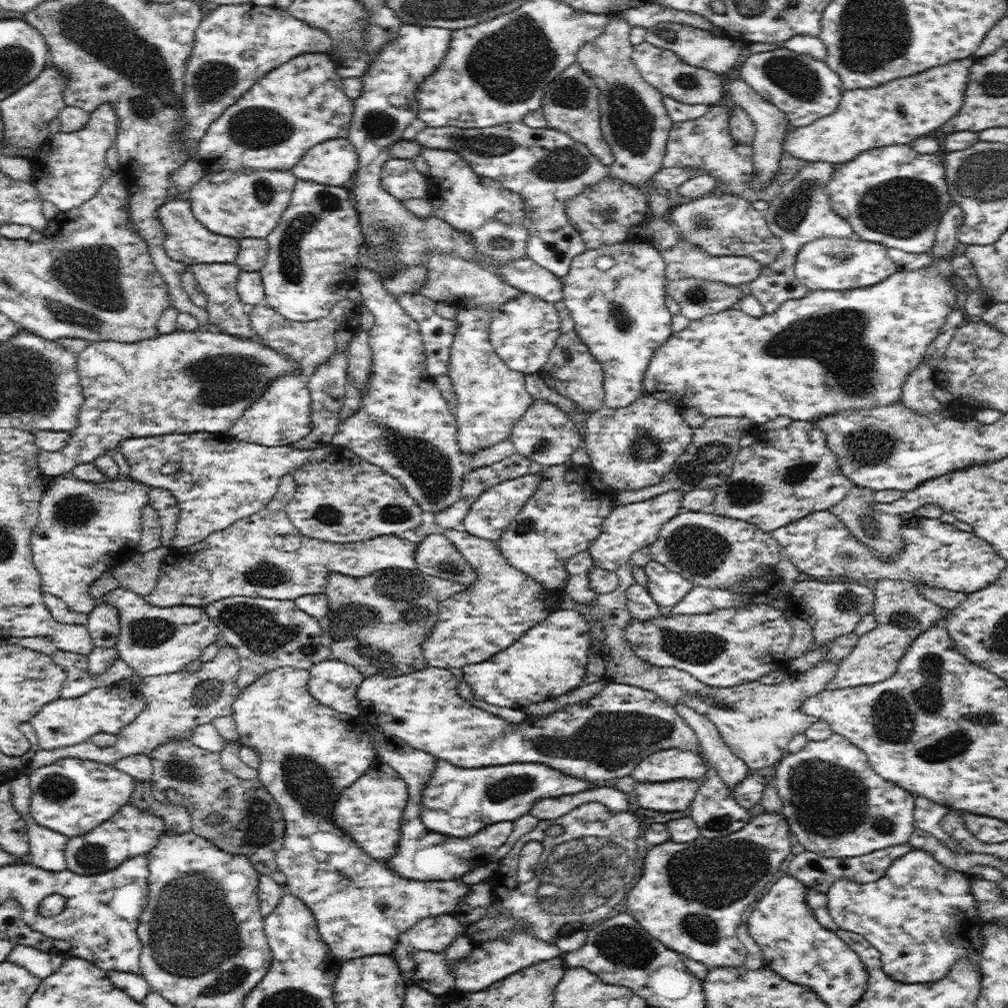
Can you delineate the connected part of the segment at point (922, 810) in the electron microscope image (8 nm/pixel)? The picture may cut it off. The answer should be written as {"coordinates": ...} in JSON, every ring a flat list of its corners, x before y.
{"coordinates":[[915,796,913,812,915,826,929,832,932,836,943,840,952,850,962,850,961,846,941,827,941,820,950,809,947,806,930,801,922,796]]}

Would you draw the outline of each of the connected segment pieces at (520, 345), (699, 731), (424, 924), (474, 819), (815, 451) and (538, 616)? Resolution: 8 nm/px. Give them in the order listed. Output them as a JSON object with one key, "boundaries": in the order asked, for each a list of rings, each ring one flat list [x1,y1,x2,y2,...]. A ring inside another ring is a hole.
{"boundaries":[[[519,294,492,312,489,339,496,354,512,369,534,374,548,362,551,350,560,336,560,315,554,304,535,295]],[[681,702,675,704,674,708,694,730,701,756,706,760,707,766,714,768,718,776,727,783,728,789,734,791,748,776,749,767,730,751,716,726,706,716,698,714,693,708]],[[446,913,423,918,405,933,400,933,391,955,399,964,405,982,415,973,415,960,411,955,413,950,442,952,459,934,466,933,466,928,454,913]],[[436,759,435,771,420,797,420,816,430,830,450,837,468,838,489,824,502,821,512,823,528,814,538,801,580,793,592,786,594,783,565,775,544,764,530,762,462,768,446,760]],[[792,420,786,428,782,428,780,430,758,431,756,440,750,444,750,446,742,447,740,449,740,452,735,458,732,472,720,486,715,487,716,496,709,510,728,518,735,518,740,521,750,522,750,524,758,526,758,529,760,530,772,532,773,530,790,525,793,521,801,520,801,518,804,518,813,512,830,509,835,504,838,504,846,496,846,494,848,494,848,491,853,486,853,482,845,474,842,474,842,471,839,469,836,455,827,445,826,435,812,421]],[[446,529,443,535,446,535,454,543,460,554,476,571,477,577,464,590,439,603,438,620,435,622,431,633,427,634,426,642,423,642,422,645,423,657,430,666,451,669,484,662,497,652,512,646,530,627,548,618,559,609,560,593,563,591,546,588,526,573,508,564,506,557,500,552,495,541,478,538,466,531,456,529]]]}

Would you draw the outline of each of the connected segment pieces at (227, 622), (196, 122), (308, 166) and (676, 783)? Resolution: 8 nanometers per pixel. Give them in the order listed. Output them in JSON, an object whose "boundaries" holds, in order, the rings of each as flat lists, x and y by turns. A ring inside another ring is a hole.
{"boundaries":[[[228,597,211,602,205,606,205,611,217,624,229,646,234,647,239,654,241,669,238,673,237,685,240,690,271,670,285,666,309,670,313,664,331,658,330,650,321,643,322,627,319,620,300,610,295,601,262,597]],[[253,3,220,5,209,14,195,30,194,48,190,53,185,72,183,119,187,125,181,130,181,148,187,154,197,154,199,142,208,127,251,87,254,83,299,54,327,53,332,47,332,37,322,29,294,18,287,9,276,6,260,6]],[[346,136,312,146,291,171,298,179,342,187,358,165,356,149]],[[682,778,666,782,636,782,635,796,642,808,687,813,701,780]]]}

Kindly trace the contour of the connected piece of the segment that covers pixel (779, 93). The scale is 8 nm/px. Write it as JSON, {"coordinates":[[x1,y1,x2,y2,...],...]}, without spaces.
{"coordinates":[[784,47,752,54,736,74,762,98,782,110,788,117,789,124,794,127,808,126,815,120,832,114,838,108,845,89,839,74,825,61]]}

